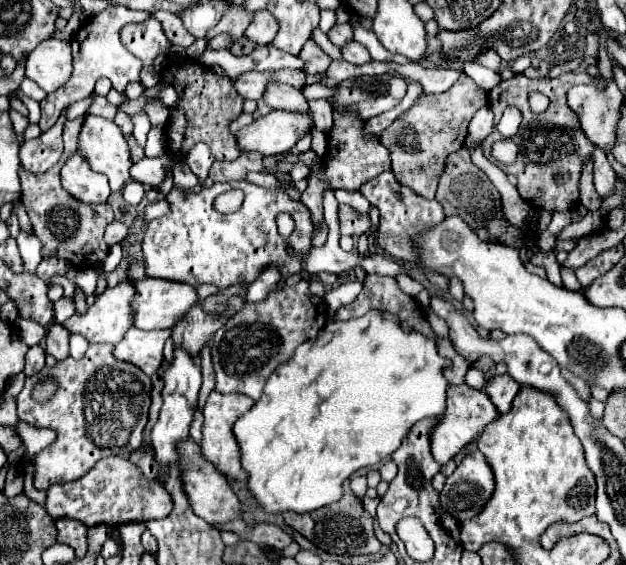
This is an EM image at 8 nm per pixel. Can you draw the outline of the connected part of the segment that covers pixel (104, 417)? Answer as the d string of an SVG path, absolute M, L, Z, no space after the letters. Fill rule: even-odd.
M91 343L83 359L75 361L67 357L57 361L53 367L45 365L39 374L25 379L23 391L17 395L19 419L57 431L57 439L35 457L37 473L33 483L39 491L47 491L55 483L77 481L89 473L99 459L111 455L127 457L143 443L141 433L151 405L151 377L147 377L135 365L119 361L113 355L113 349L115 347L107 343ZM45 375L57 377L59 391L51 401L35 403L31 399L31 391Z

